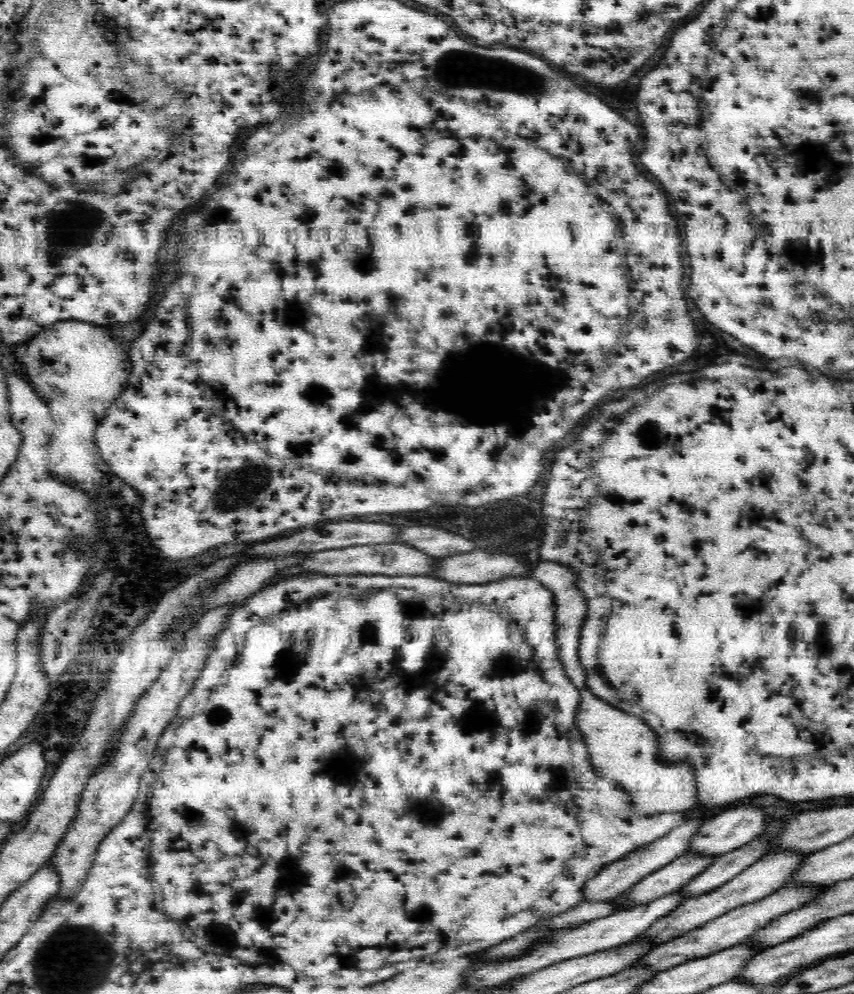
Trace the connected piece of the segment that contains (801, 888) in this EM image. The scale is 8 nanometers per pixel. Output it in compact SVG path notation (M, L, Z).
M802 883L786 885L762 900L739 906L726 914L722 914L718 918L714 918L714 920L707 922L704 926L692 929L675 939L668 940L668 942L656 946L646 956L642 956L640 960L636 960L629 968L636 965L644 965L646 969L654 969L660 972L694 959L707 957L731 946L740 945L749 936L752 936L754 932L758 932L760 928L766 928L772 920L780 918L786 912L798 910L800 906L804 906L806 902L810 902L812 898L828 892L828 888L830 888L830 885L802 885Z

